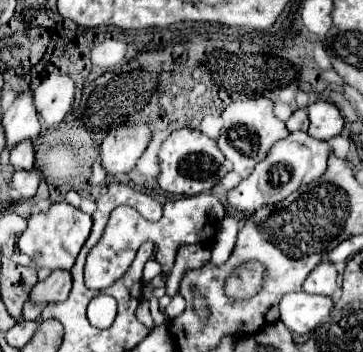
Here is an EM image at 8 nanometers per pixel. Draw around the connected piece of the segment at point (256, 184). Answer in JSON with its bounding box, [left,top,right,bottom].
[227,131,331,215]

